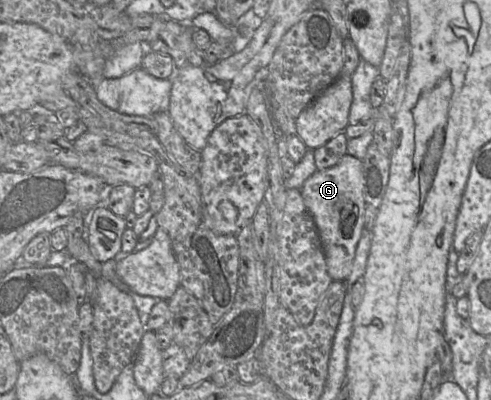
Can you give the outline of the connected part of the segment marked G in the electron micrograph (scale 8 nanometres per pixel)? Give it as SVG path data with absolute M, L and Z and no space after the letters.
M345 154L336 165L316 170L300 191L318 232L328 274L333 281L345 282L352 271L355 251L364 227L366 202L362 160Z

